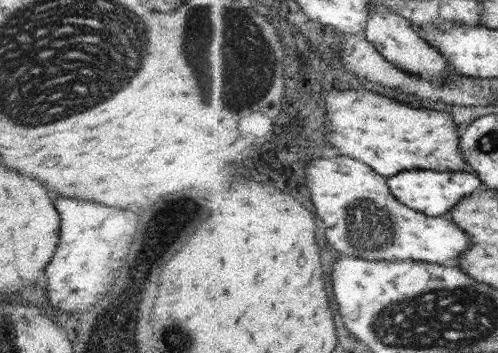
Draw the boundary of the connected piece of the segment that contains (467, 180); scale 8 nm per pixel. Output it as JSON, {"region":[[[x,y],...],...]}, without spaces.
{"region":[[[416,169],[401,172],[399,175],[389,177],[388,184],[391,185],[392,192],[400,200],[418,210],[427,213],[428,216],[446,216],[462,196],[474,192],[482,182],[478,176],[474,176],[471,170],[451,170],[440,171],[437,169]]]}

